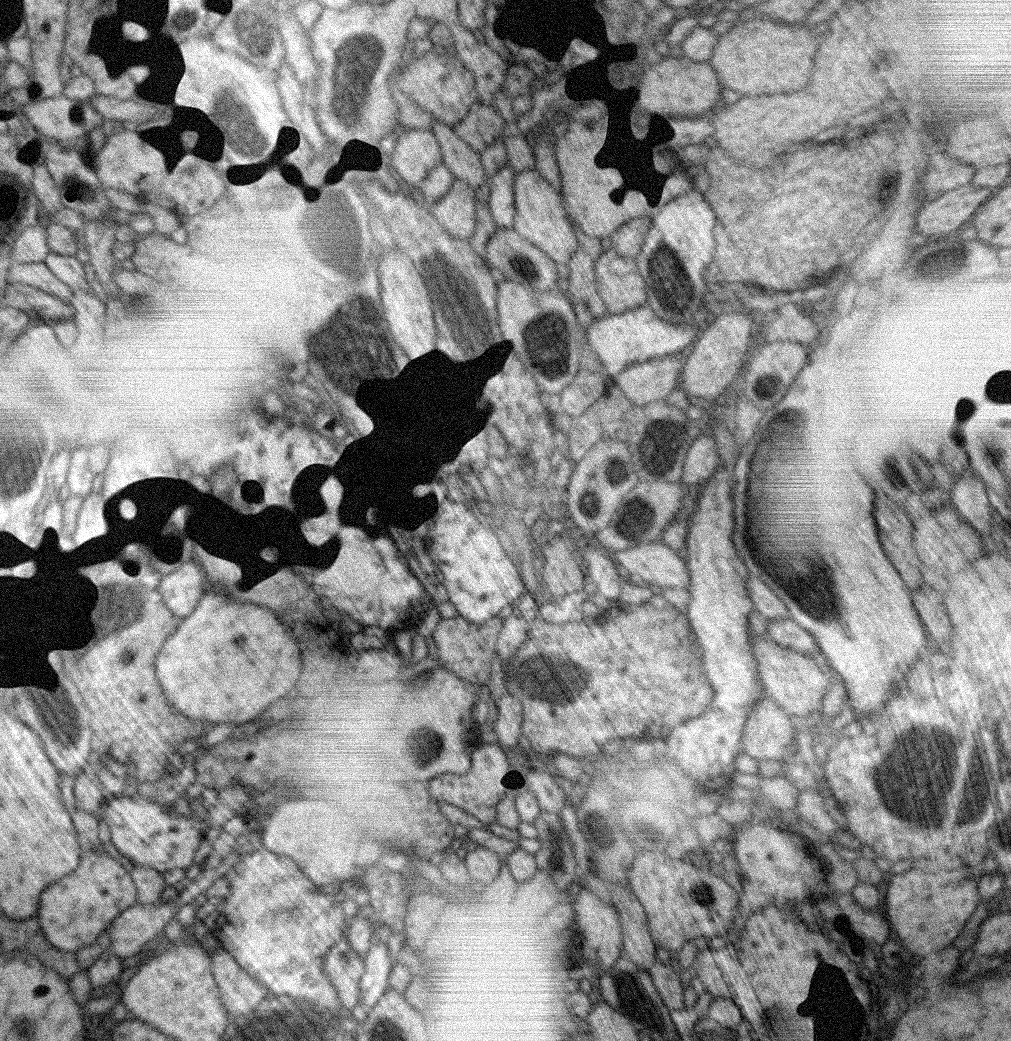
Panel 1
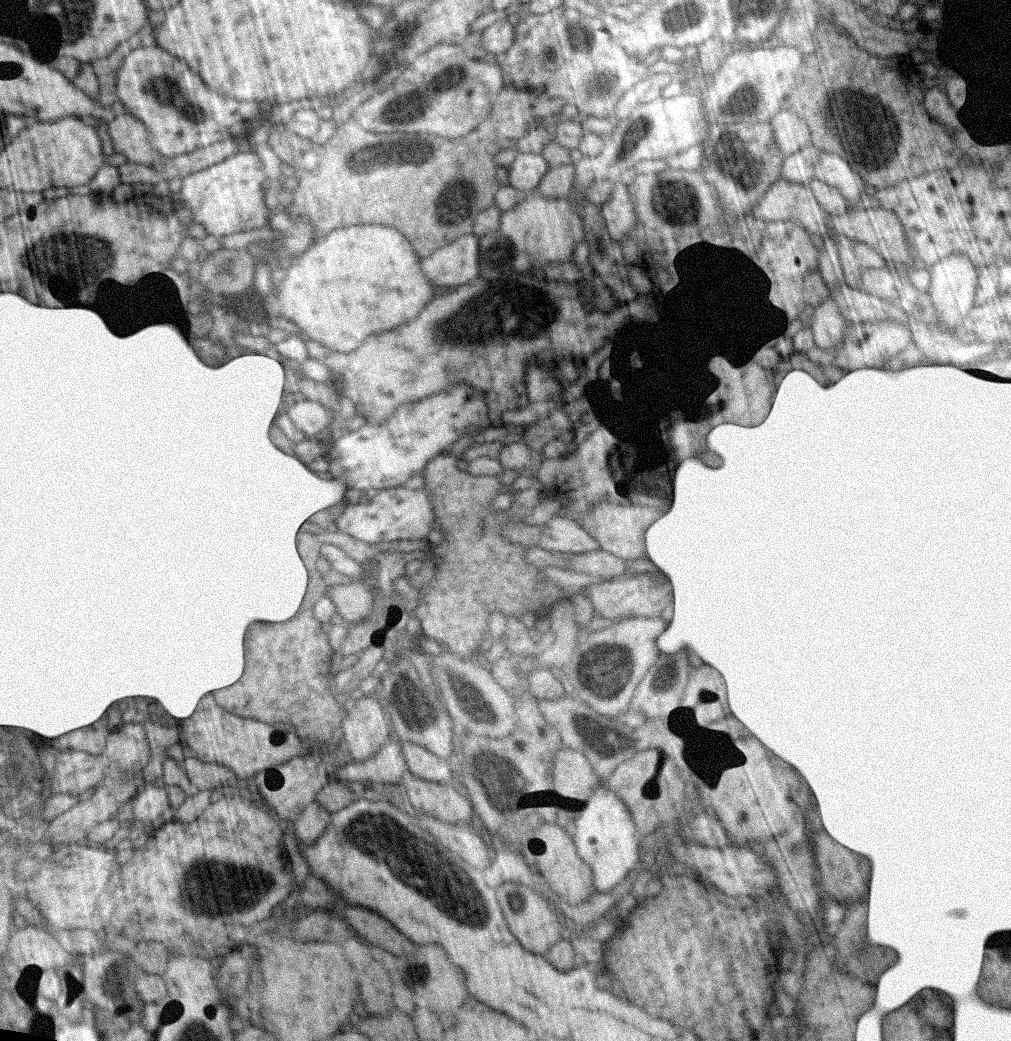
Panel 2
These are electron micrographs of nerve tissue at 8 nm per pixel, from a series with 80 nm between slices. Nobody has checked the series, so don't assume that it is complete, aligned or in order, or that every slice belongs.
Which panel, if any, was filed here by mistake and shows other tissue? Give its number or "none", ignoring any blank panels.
none

